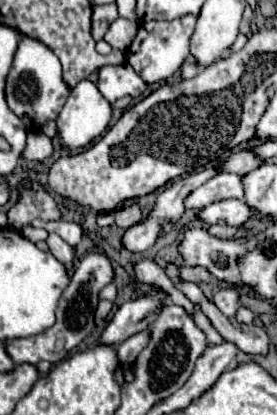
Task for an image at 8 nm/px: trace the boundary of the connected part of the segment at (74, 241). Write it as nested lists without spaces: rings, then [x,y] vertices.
[[[33,220],[31,222],[33,228],[45,228],[47,232],[55,232],[59,234],[67,244],[71,246],[77,246],[83,232],[81,232],[81,226],[75,224],[75,222],[65,222],[65,220],[53,220],[53,222],[43,222],[43,220]]]

